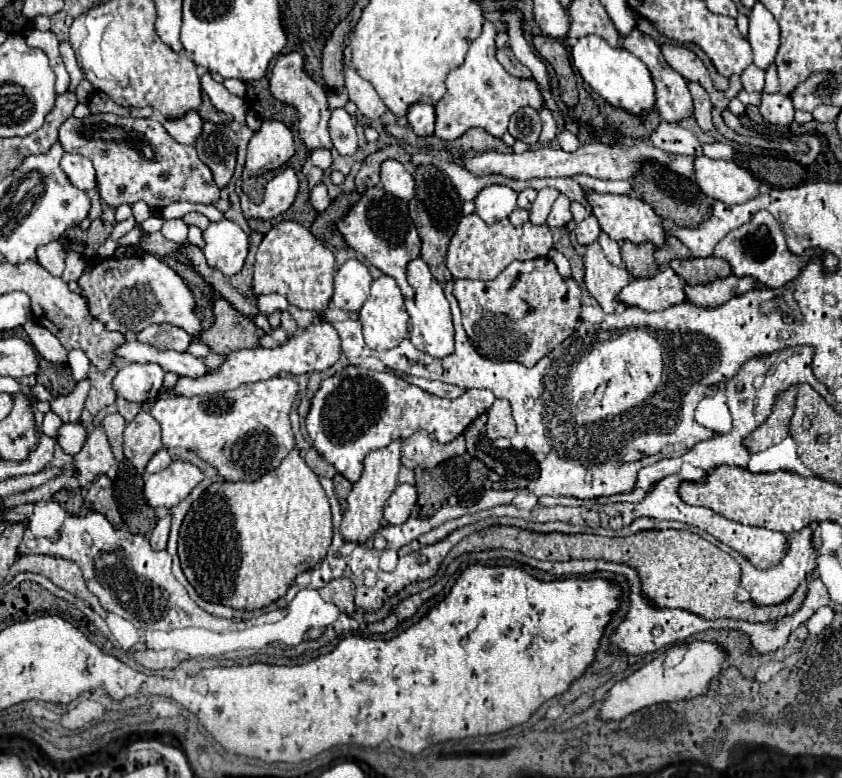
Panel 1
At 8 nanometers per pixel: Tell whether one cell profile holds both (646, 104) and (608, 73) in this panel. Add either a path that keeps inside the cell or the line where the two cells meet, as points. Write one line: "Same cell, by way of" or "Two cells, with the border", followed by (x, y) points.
Same cell, by way of (630, 94)

